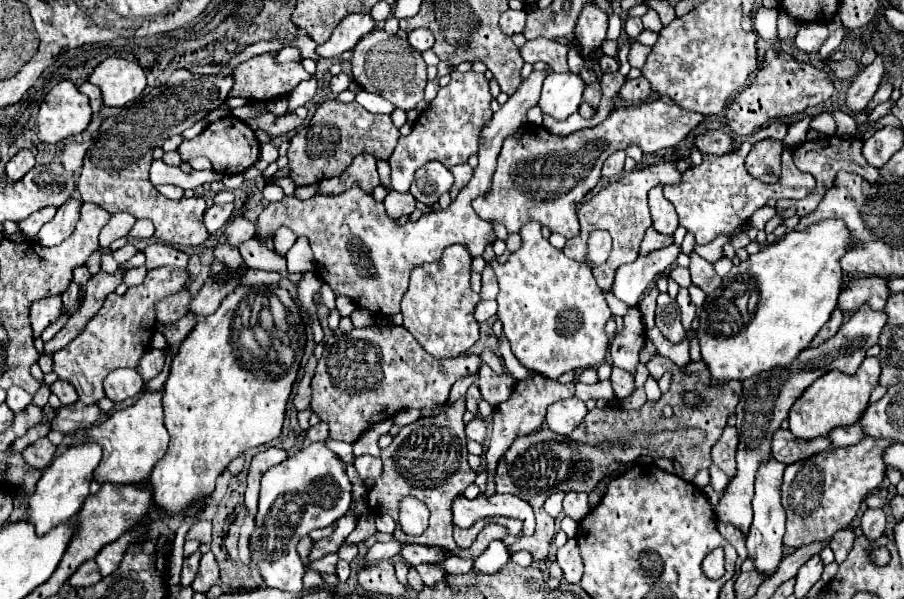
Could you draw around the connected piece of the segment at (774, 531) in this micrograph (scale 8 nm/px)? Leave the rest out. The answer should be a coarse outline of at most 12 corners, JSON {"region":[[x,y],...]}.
{"region":[[785,464],[759,468],[747,552],[769,578],[783,558]]}

